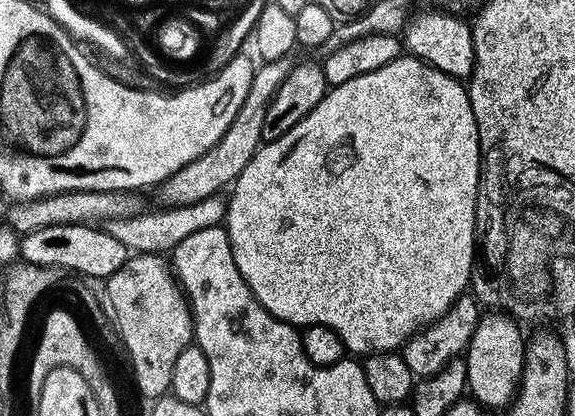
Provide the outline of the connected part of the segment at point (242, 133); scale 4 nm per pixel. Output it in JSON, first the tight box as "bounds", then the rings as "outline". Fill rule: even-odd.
{"bounds":[155,58,293,208],"outline":[[[290,58],[278,59],[277,61],[263,61],[255,68],[255,76],[251,82],[249,93],[237,109],[237,117],[229,121],[229,129],[201,157],[189,161],[181,169],[177,169],[169,177],[165,177],[156,187],[155,195],[160,199],[164,208],[184,207],[205,201],[205,197],[226,192],[234,184],[236,177],[249,165],[249,161],[255,156],[263,143],[263,130],[265,129],[265,113],[269,109],[269,101],[277,93],[277,89],[285,77],[289,77],[293,66]]]}

